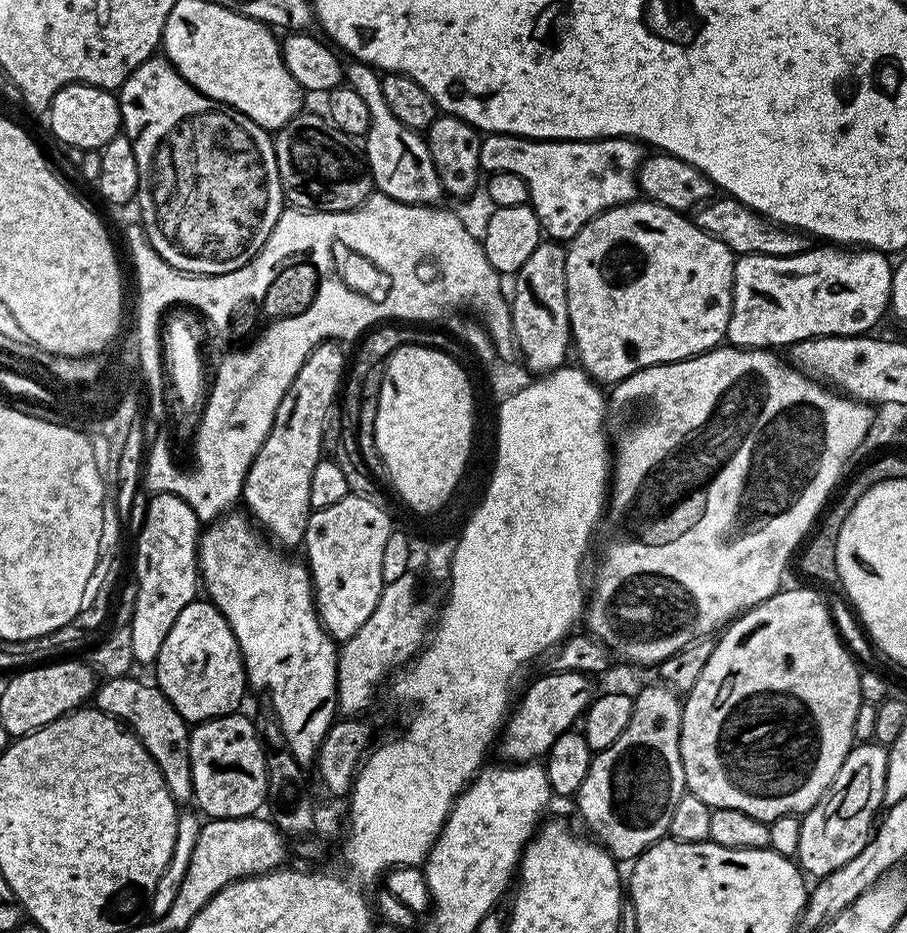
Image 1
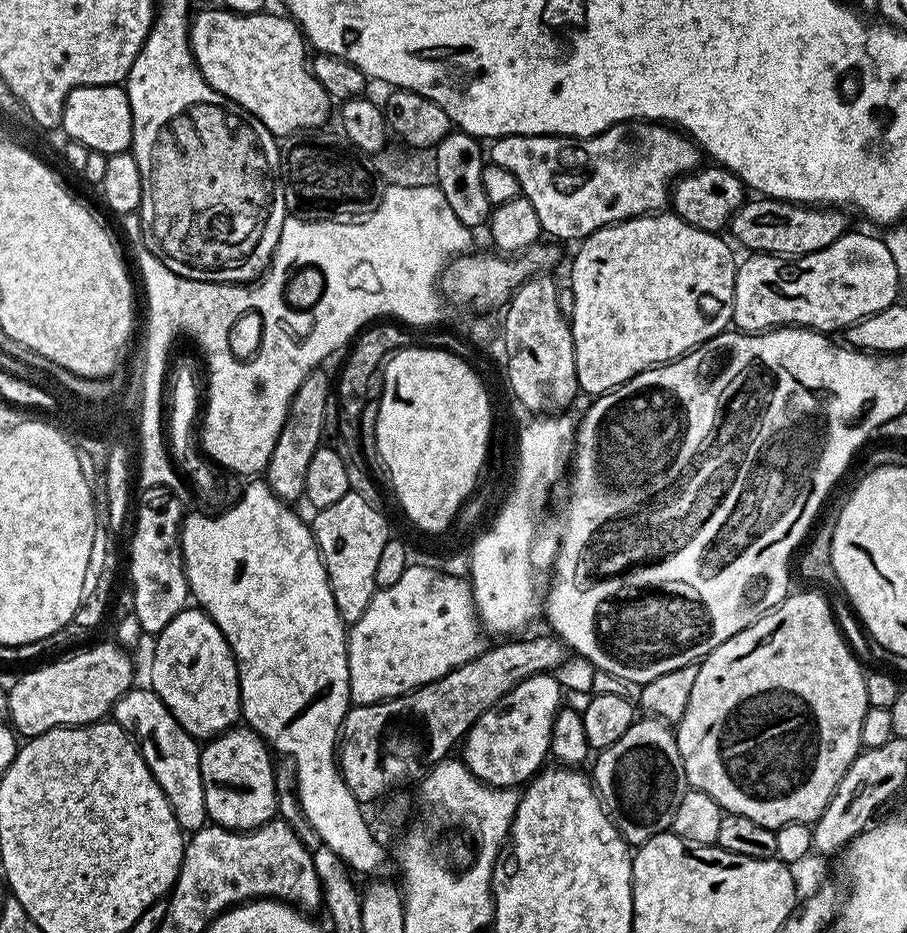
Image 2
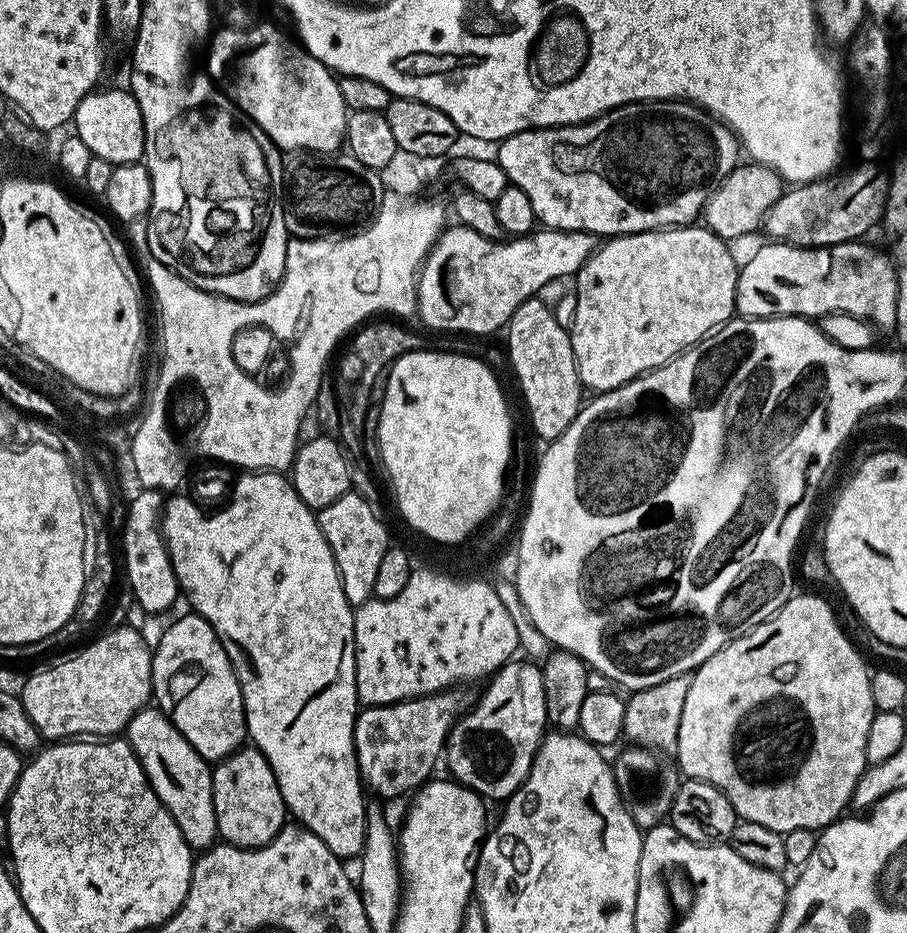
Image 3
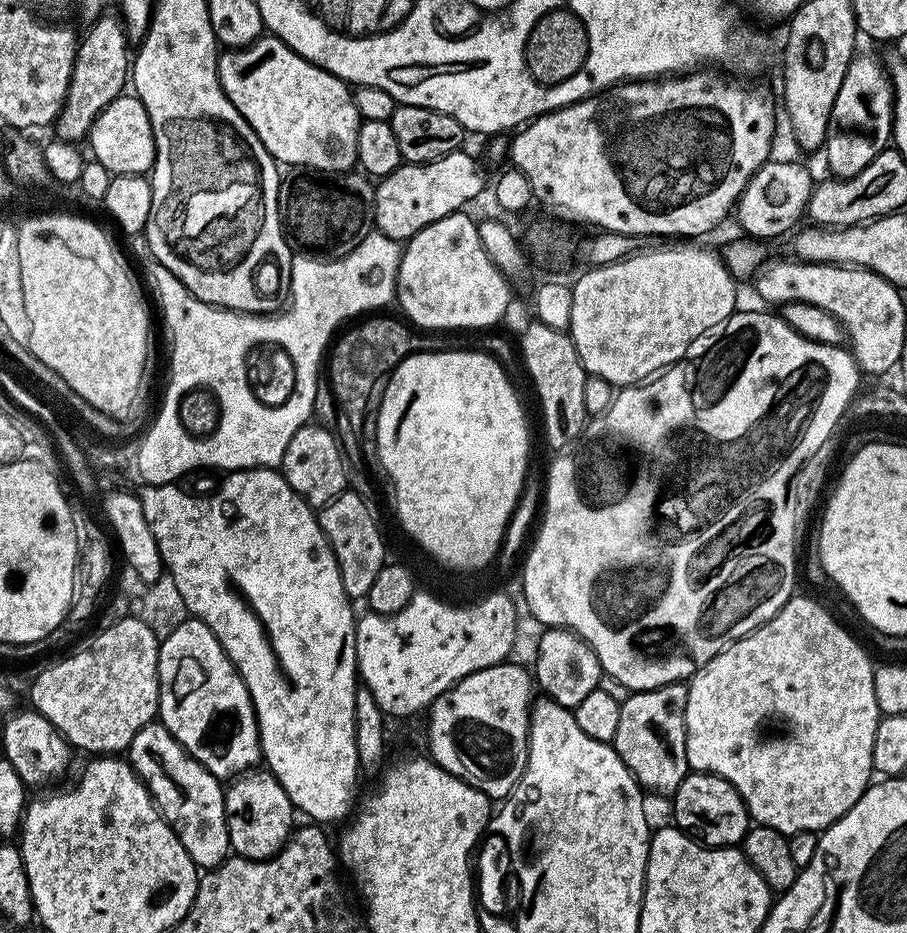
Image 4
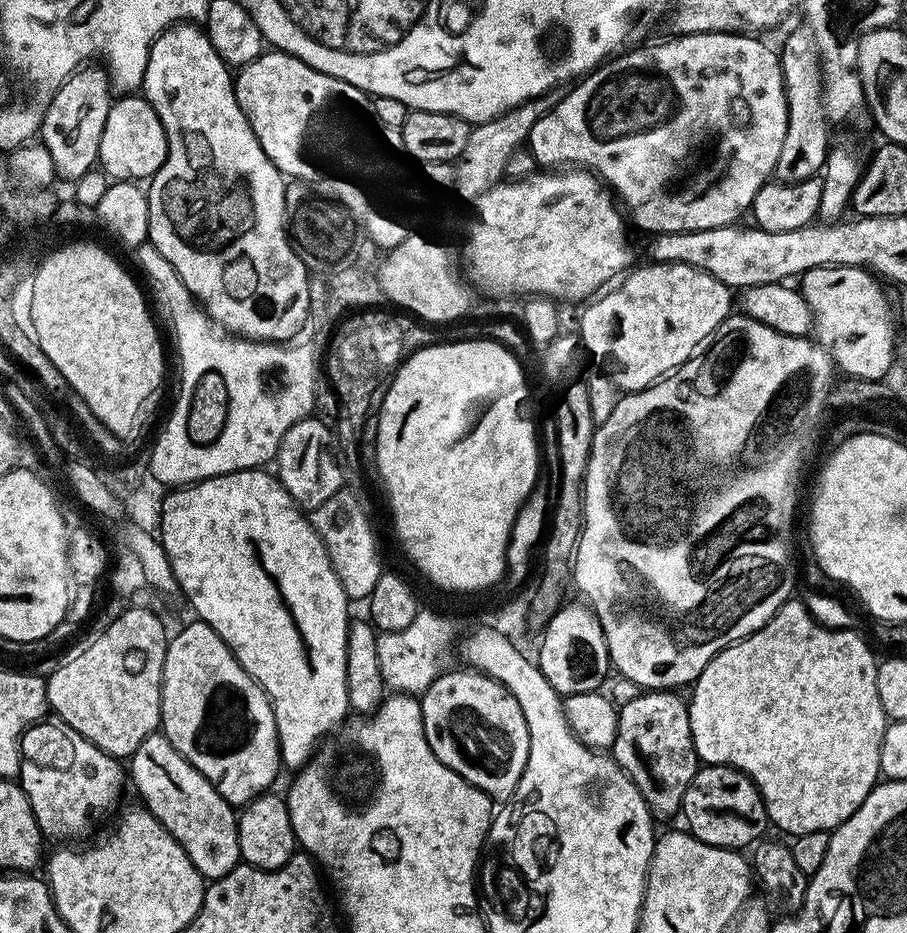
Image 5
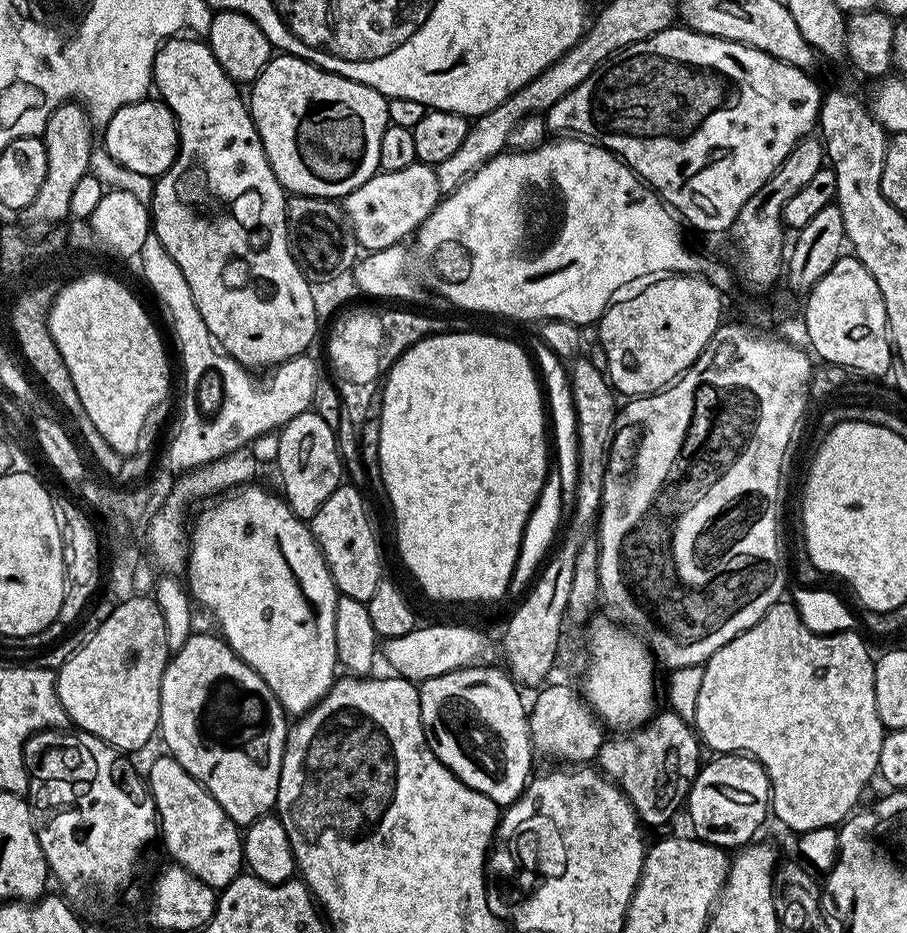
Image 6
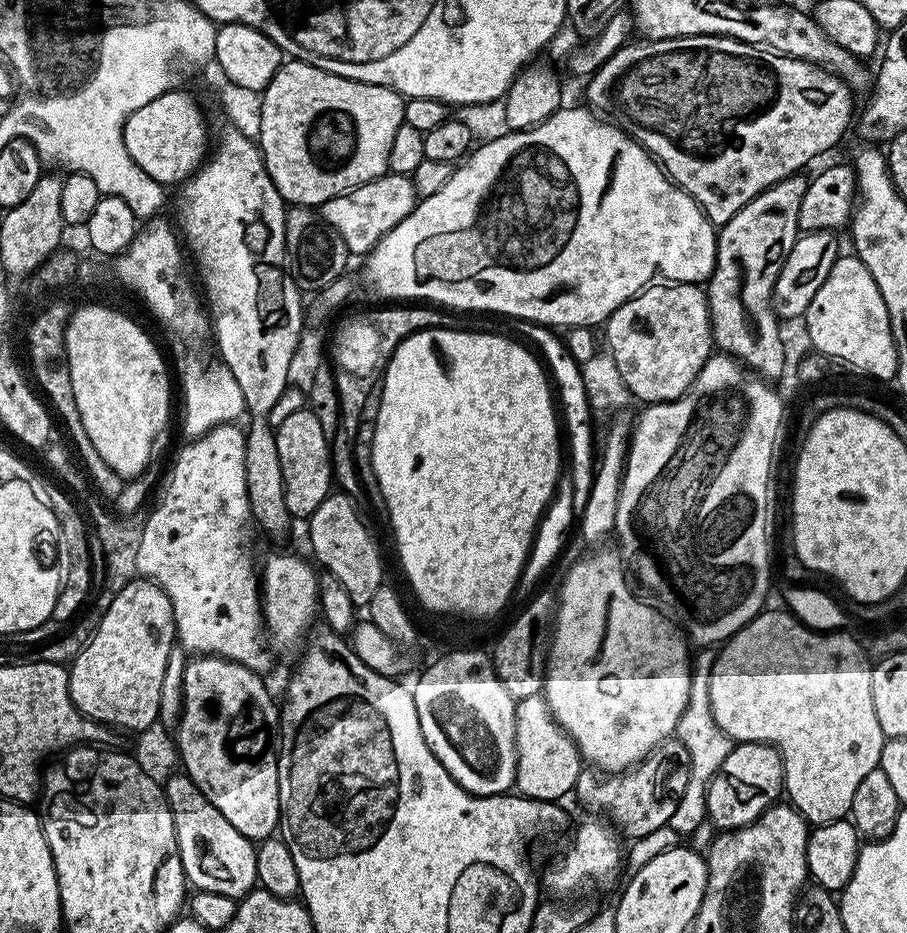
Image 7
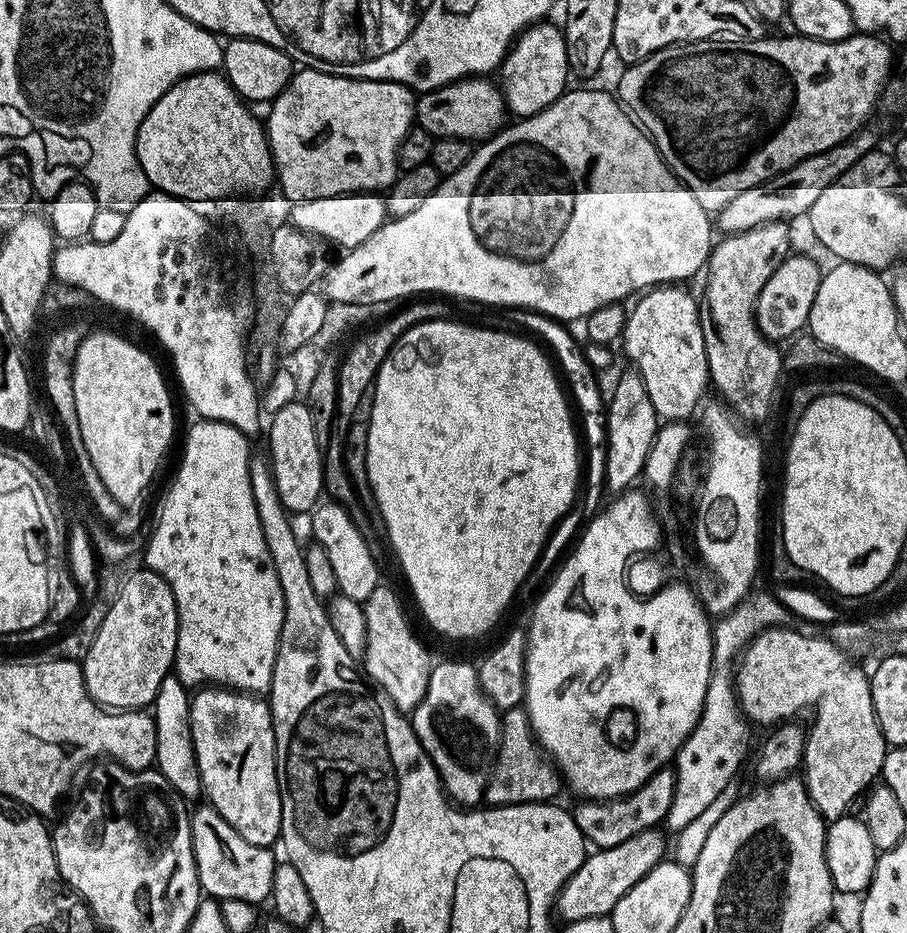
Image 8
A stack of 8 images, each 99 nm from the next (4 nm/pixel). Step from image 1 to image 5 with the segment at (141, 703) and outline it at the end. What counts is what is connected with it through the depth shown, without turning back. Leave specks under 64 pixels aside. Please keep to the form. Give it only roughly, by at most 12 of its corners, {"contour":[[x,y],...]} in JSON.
{"contour":[[159,731],[130,757],[143,807],[205,881],[241,863],[238,816]]}

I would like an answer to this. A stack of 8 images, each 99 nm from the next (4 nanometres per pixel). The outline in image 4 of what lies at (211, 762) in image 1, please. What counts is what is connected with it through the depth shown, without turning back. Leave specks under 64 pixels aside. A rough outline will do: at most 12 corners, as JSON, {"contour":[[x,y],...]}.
{"contour":[[267,770],[225,787],[231,851],[269,860],[294,831],[294,807]]}

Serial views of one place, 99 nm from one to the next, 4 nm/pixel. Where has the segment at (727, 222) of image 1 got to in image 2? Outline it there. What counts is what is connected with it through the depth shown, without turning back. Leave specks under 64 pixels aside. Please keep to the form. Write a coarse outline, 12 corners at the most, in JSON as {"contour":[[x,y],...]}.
{"contour":[[748,198],[731,239],[752,254],[814,254],[849,231],[843,211]]}

